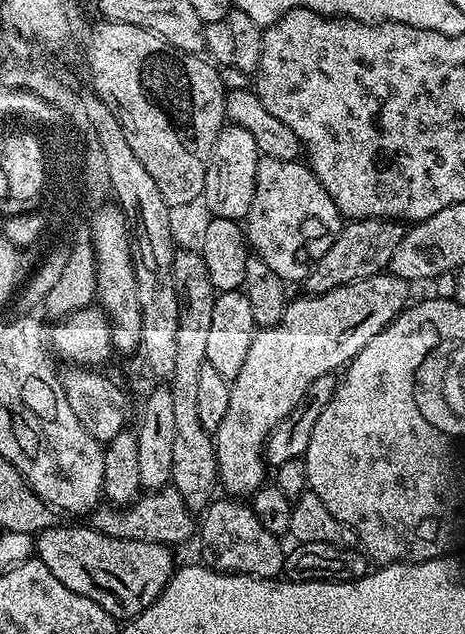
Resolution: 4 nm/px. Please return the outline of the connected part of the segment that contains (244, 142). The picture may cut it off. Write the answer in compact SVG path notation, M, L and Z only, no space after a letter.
M234 125L222 126L205 170L203 203L209 206L210 216L218 219L244 220L245 214L251 209L255 193L255 169L258 158L256 141L247 129Z

